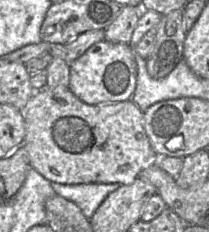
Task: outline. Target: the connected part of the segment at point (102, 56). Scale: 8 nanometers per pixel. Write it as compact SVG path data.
M102 40L94 43L70 64L69 89L82 102L97 105L130 100L137 86L135 51L126 43Z

